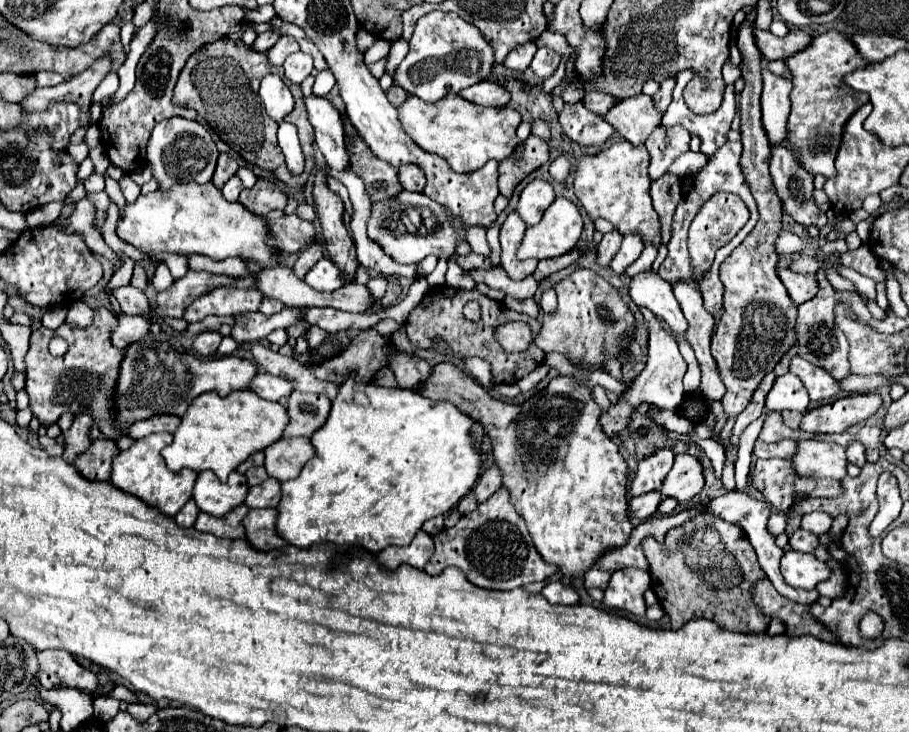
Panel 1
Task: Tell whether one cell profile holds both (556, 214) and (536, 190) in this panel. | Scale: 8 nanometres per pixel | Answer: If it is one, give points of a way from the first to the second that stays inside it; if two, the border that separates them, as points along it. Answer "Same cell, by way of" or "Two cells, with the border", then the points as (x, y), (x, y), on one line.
Two cells, with the border (528, 226), (538, 225), (541, 222), (544, 212), (549, 208), (549, 205), (553, 203), (558, 194)

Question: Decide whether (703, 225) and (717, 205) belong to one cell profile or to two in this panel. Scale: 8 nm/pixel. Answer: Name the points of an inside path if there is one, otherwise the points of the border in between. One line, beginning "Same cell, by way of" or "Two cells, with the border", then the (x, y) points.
Same cell, by way of (705, 213)

